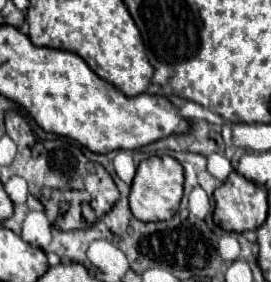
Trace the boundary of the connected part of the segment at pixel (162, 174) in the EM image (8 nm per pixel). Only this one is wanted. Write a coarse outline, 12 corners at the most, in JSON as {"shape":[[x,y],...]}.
{"shape":[[151,156],[131,184],[131,212],[171,220],[183,196],[183,166]]}

